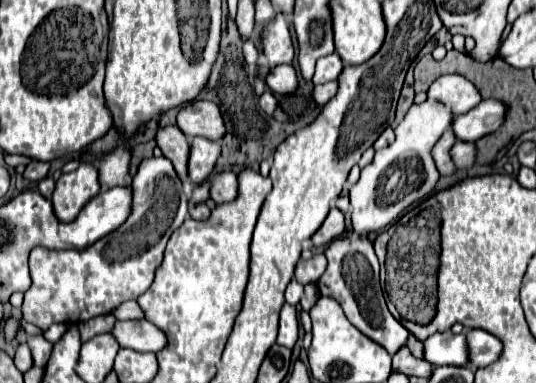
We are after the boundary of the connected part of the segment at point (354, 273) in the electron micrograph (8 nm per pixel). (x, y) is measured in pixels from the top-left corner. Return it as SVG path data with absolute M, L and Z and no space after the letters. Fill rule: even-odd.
M340 235L336 241L332 241L326 247L326 257L328 257L328 267L324 275L318 281L318 287L334 297L348 321L360 329L366 337L382 345L390 355L394 355L408 339L408 331L390 315L384 293L378 281L378 259L374 255L374 247L368 237L356 237L352 239L350 235Z

